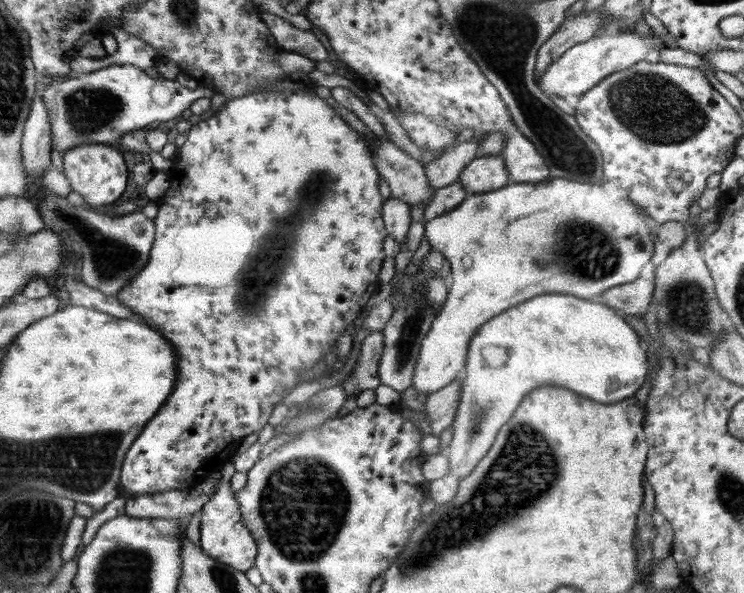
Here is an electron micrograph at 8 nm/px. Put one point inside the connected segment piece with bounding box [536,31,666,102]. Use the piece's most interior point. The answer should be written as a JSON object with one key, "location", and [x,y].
{"location":[582,67]}

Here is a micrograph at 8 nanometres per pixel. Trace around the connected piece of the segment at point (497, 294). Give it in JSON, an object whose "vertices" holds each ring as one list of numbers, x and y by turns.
{"vertices":[[550,176,540,184,512,184,486,193,470,193,456,208,434,218,425,219,425,240,430,243,434,250,442,253,448,259,451,270,447,300,431,322,430,330,422,339,411,386,414,386,422,394,430,394,444,388,447,384,452,383,454,379,462,379,466,372,465,362,467,361,468,347,478,327,493,316,498,316,501,312,520,304,520,302,526,302,526,300,530,300,534,296,540,296,540,294,568,294,588,300,596,294,602,294,604,290,632,282,641,275,642,268,652,260,656,237,652,235,652,229,646,223,647,215,638,207,638,204,634,204,634,200,628,196,628,190,624,190,620,186,620,180,603,177,602,183,588,184,586,182,586,184,582,184]]}

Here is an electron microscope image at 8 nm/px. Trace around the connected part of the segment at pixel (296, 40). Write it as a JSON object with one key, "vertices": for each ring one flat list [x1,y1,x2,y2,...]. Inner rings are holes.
{"vertices":[[262,12,261,18,280,50,300,54,314,62,330,61,328,51,311,31,298,30,286,20,268,12]]}

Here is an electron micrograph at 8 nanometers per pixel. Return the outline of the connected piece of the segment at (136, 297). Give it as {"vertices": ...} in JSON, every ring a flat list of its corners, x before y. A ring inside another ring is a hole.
{"vertices":[[313,84,308,87,307,92,301,89,290,91,289,94,283,91,264,91,229,99,218,112,212,114,211,118,208,118,206,121,202,120,202,122,193,126,190,132,187,133,186,142,178,148,177,155,173,159,173,165,166,172,170,179,170,188,166,191,166,194,157,201,157,216,153,219,155,224,155,241,149,252,147,265,144,267,144,270,138,274,138,277,130,279,129,283,121,288,122,292,118,292,116,296,120,304,131,308,132,312,135,312,137,316,141,316,141,318,145,320,144,323,146,325,154,329,154,332,158,332,160,336,163,336,170,342,170,344,176,348,175,351,176,354,178,354,178,378,176,378,176,382,174,382,174,390,170,392,170,398,168,398,166,404,160,408,160,412,156,412,156,416,144,425,142,432,134,439,134,442,130,445,125,459,123,460,119,483,121,496,128,499,142,495,158,494,168,490,188,489,204,481,206,476,222,472,223,466,230,462,232,453,254,438,268,424,268,418,270,418,274,406,280,402,287,401,287,396,291,390,302,382,299,376,301,376,303,372,310,370,319,361,319,358,322,358,331,348,335,348,340,335,354,323,363,312,368,299,379,290,380,283,378,277,381,270,380,267,385,258,382,244,384,238,389,234,385,229,382,214,382,207,385,199,380,195,380,191,378,191,378,182,380,182,381,176,375,167,373,154,367,141,364,135,353,130,334,108,330,107,328,103,316,95],[274,238,286,240,286,246,264,246,264,244,268,244,268,242,274,240],[226,286,228,286,228,292,206,292,206,290,226,288]]}

